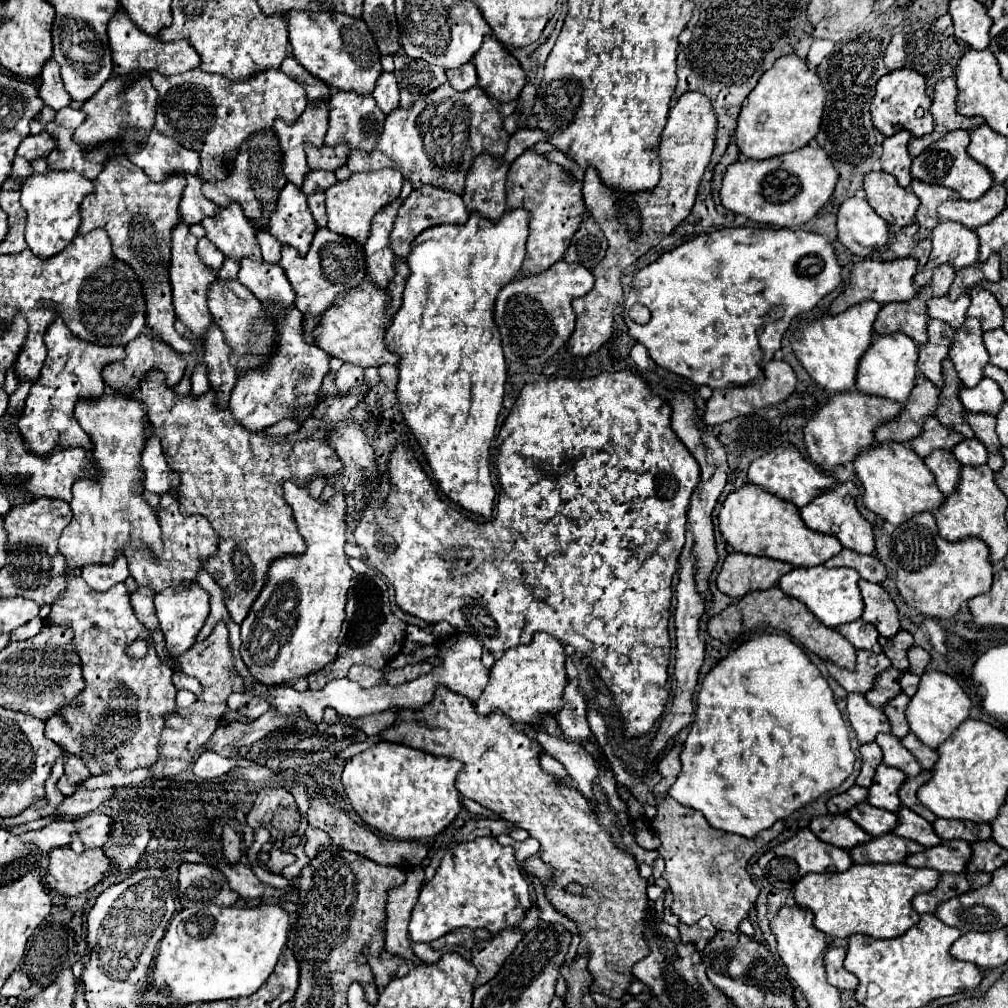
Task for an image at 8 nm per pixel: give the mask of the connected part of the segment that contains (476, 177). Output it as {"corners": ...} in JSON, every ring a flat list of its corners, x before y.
{"corners":[[487,153,479,155,467,173,463,201,467,211,479,211,487,219,499,219,505,211,505,181,509,163,505,159,495,161]]}

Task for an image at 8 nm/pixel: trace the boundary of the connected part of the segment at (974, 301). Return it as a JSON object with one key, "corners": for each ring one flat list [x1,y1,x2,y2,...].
{"corners":[[975,285,971,287,969,297,971,297,971,305,967,309,967,315,977,317,981,321,983,331,1003,327,1003,309,999,307,999,301,993,295,989,295,987,289]]}

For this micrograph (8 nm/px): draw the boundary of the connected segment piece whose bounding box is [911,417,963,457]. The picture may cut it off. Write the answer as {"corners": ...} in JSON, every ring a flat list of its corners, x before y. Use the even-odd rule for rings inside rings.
{"corners":[[931,417,923,425,923,435,919,435,919,439,911,439,911,449,919,457,927,457,933,449,951,451,959,441,963,441,961,433,955,433,955,431,943,427,935,417]]}

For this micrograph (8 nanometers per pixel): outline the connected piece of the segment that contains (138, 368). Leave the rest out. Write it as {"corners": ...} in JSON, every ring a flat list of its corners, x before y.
{"corners":[[141,335,137,339,133,339,131,343,125,345,127,357,121,363,111,363,103,369,103,381,105,385,109,385,113,391,117,393,125,393,125,395,135,395,139,383,147,377,147,373,151,369,163,371,165,379,167,379,167,387,175,387,181,379,183,379,183,369,185,369,185,361,181,359,181,355,177,351,173,351,167,343,163,343,161,339,153,339,147,335]]}

